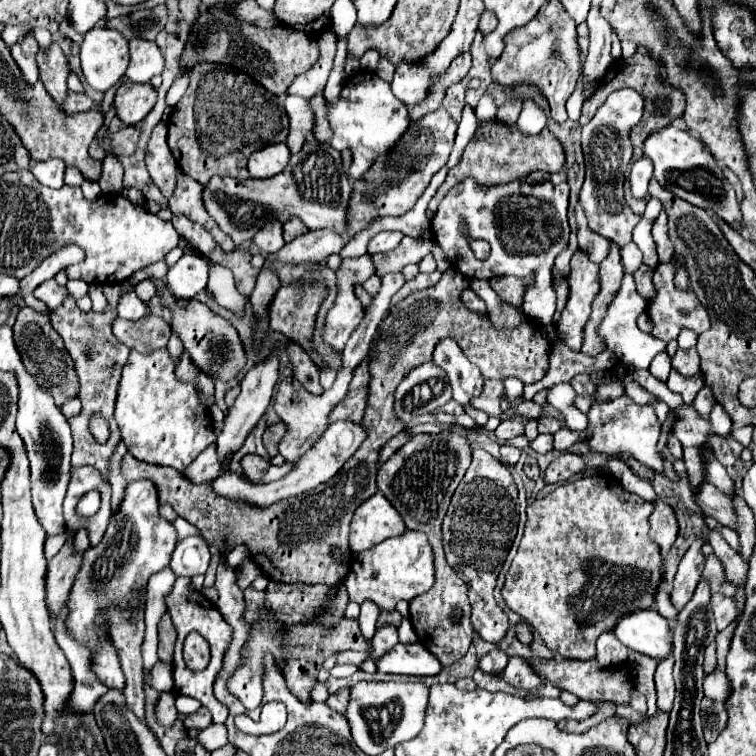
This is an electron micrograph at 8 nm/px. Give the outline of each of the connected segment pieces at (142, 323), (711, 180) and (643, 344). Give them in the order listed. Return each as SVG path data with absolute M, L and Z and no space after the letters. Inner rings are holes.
M145 316L137 322L115 318L113 332L119 340L123 340L123 344L127 344L127 348L143 354L155 352L157 348L167 348L171 336L169 324L159 316Z
M665 126L663 130L647 136L647 140L643 142L643 154L653 162L655 180L671 194L687 200L693 206L705 208L707 212L729 222L731 226L737 226L741 222L741 210L735 198L735 190L725 180L715 158L703 150L701 140L689 136L675 126Z
M625 274L619 292L615 294L615 298L611 300L611 304L607 306L607 312L605 312L605 316L603 316L601 324L599 324L599 336L605 340L607 348L611 348L619 356L619 360L623 360L627 364L633 364L637 370L649 368L649 364L653 360L653 354L665 350L663 340L655 340L653 336L649 336L649 334L645 334L645 332L639 330L637 318L643 312L643 308L645 308L645 302L637 294L637 290L635 290L633 276Z

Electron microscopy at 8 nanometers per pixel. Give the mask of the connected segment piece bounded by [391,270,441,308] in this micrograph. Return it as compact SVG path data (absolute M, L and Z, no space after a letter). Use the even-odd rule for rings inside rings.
M435 270L433 274L417 274L413 280L405 282L403 288L391 298L391 308L395 308L395 304L399 304L399 300L405 300L411 292L425 290L425 288L429 288L429 286L435 286L435 284L439 282L439 278L441 278L441 272L439 272L439 270Z

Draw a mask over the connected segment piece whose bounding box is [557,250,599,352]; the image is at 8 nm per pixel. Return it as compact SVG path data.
M577 250L571 258L571 272L567 276L571 284L571 296L557 322L557 330L563 334L563 342L579 352L583 344L583 328L591 314L591 302L599 292L597 284L599 266L593 264L585 252Z

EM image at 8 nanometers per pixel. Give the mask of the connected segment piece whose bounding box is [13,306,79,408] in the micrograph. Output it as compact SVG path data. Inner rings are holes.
M23 306L17 314L17 322L13 326L13 336L15 336L15 346L19 348L23 366L27 368L27 372L31 372L31 376L35 376L35 380L37 380L37 384L41 384L41 388L47 388L47 392L51 392L57 408L61 408L67 400L75 398L75 392L79 392L75 362L71 360L71 354L65 352L67 348L65 348L61 336L53 330L49 318L45 314L35 312L29 306Z

